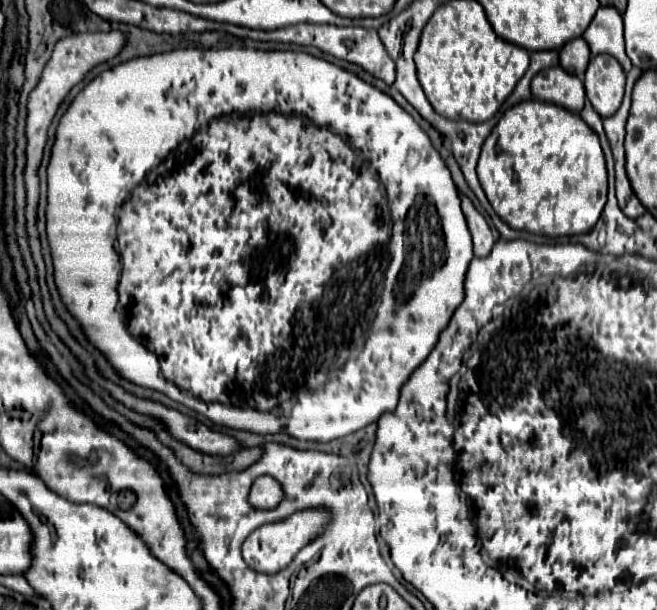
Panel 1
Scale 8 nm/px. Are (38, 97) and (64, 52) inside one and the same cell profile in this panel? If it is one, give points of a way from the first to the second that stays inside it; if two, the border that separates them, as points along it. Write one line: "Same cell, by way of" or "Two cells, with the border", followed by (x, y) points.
Same cell, by way of (54, 75)

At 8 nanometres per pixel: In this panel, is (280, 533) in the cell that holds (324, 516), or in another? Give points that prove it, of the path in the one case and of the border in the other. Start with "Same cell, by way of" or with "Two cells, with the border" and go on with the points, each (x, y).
Same cell, by way of (287, 540)

